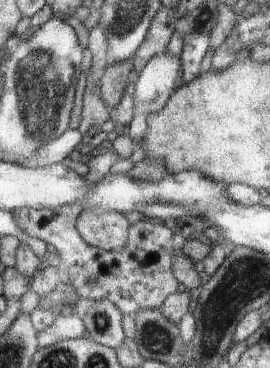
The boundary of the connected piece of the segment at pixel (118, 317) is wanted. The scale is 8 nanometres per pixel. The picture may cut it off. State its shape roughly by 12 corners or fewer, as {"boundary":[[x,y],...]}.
{"boundary":[[79,297],[74,314],[91,339],[116,351],[127,343],[112,301]]}

